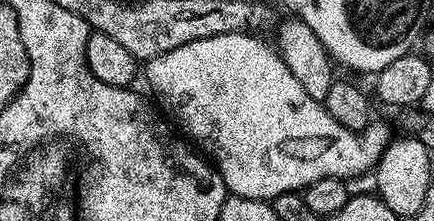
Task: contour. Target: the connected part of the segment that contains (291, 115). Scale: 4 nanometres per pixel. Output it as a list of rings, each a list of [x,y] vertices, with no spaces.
[[[245,32],[193,39],[157,55],[145,65],[147,81],[159,96],[158,104],[175,116],[174,124],[192,142],[203,141],[206,156],[218,169],[228,194],[269,203],[277,195],[300,192],[317,183],[317,179],[370,174],[393,140],[390,127],[378,123],[358,131],[341,127],[322,101],[310,97],[305,87],[293,79],[293,71],[285,67],[278,52],[259,37],[262,36]]]

